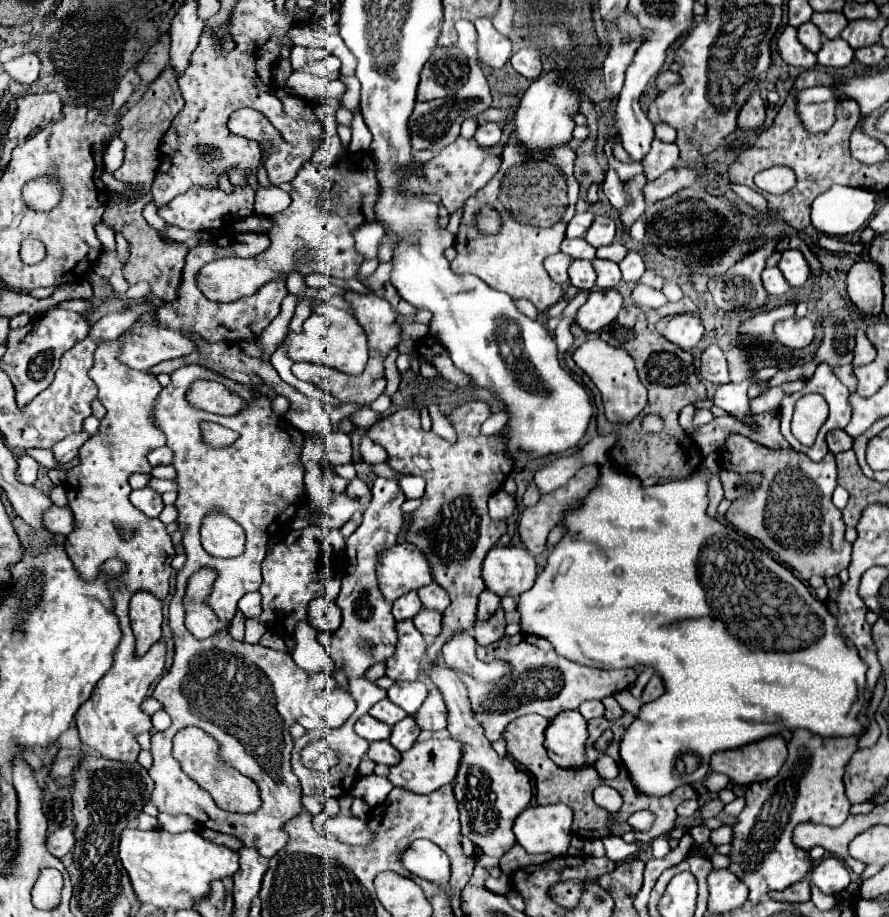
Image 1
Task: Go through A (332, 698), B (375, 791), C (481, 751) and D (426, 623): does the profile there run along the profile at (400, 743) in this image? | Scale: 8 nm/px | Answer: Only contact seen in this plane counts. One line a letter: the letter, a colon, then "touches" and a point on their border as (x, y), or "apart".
A: apart
B: apart
C: apart
D: apart

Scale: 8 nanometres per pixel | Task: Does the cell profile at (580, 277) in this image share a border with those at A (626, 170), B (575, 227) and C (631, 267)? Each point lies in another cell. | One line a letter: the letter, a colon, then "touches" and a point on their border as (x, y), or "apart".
A: apart
B: apart
C: apart

